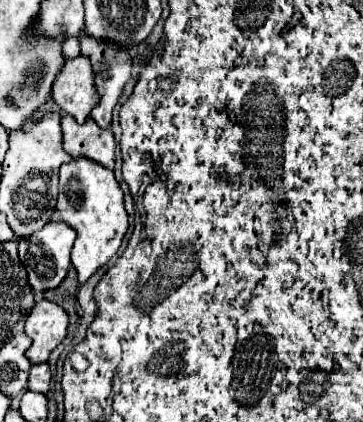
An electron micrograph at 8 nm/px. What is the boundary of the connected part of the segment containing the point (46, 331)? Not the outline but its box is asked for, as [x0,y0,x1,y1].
[26,301,68,363]

